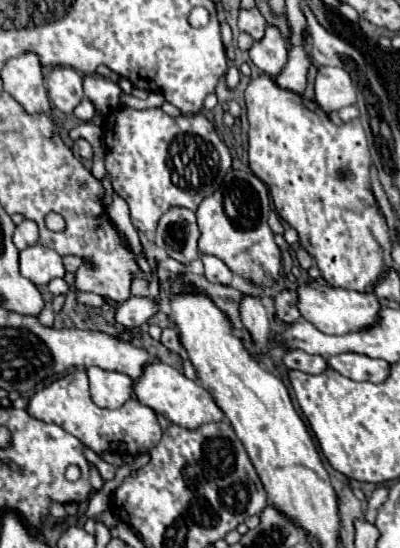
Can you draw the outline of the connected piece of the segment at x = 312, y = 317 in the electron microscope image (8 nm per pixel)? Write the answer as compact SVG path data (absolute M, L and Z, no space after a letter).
M321 280L305 282L297 286L297 308L305 320L309 320L317 330L325 334L345 334L353 330L363 330L377 322L377 312L381 308L375 294L361 294L353 290L333 288Z

